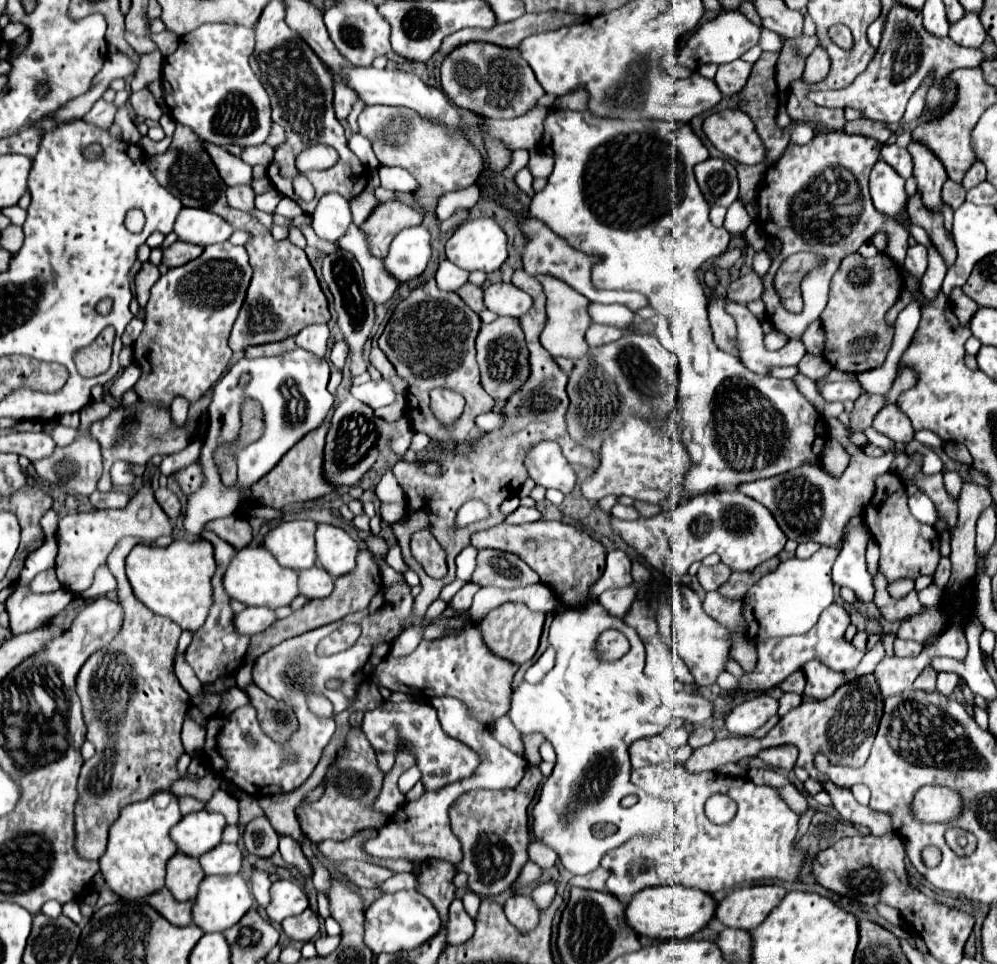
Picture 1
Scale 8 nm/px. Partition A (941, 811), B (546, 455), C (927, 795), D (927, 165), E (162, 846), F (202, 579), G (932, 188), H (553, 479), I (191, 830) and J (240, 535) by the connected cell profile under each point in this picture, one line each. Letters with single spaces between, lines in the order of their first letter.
A C
B H
D G
E
F
I
J

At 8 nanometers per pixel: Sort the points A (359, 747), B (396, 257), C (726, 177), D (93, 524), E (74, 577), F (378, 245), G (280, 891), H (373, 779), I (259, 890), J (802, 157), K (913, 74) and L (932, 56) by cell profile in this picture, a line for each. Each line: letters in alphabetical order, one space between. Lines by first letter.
A H
B
C
D E
F
G
I
J
K L

